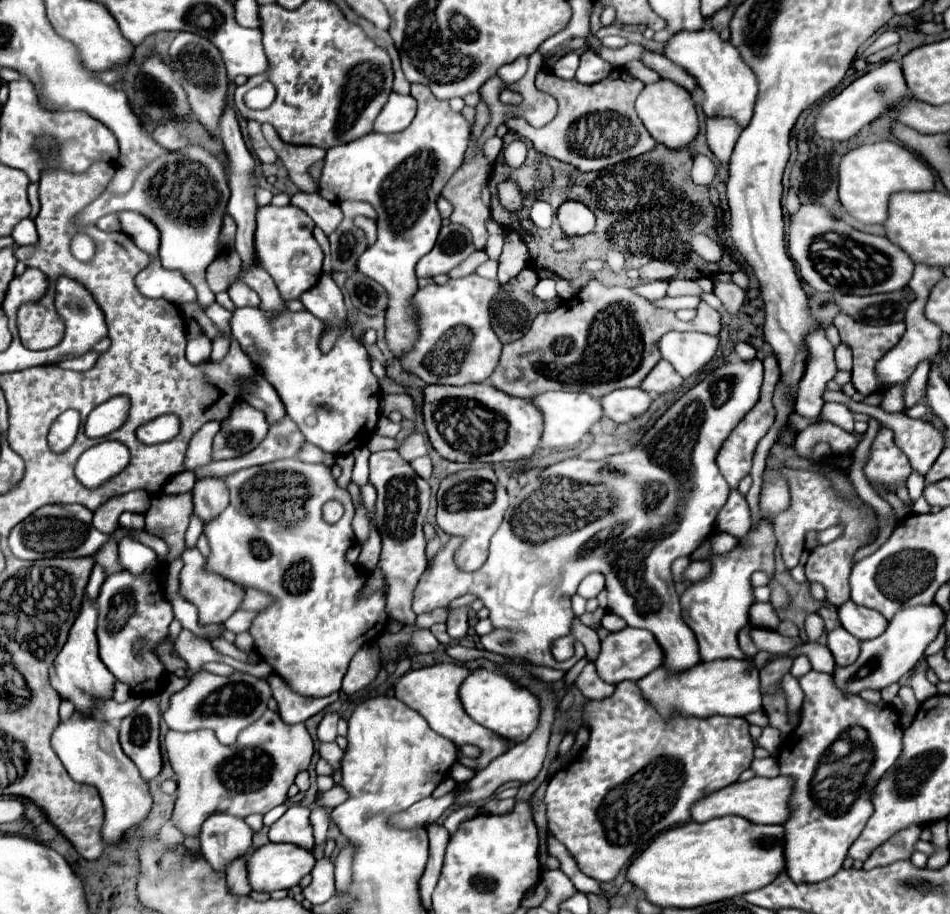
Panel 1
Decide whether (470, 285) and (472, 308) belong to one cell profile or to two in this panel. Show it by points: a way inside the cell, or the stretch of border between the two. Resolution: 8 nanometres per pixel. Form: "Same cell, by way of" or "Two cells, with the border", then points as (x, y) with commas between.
Same cell, by way of (466, 300)

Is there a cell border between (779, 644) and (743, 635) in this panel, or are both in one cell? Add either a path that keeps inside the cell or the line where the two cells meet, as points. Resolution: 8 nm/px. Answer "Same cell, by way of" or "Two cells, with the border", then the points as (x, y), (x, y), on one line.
Two cells, with the border (754, 627), (750, 631), (750, 635), (753, 642), (755, 643), (757, 648), (759, 648), (760, 651)

